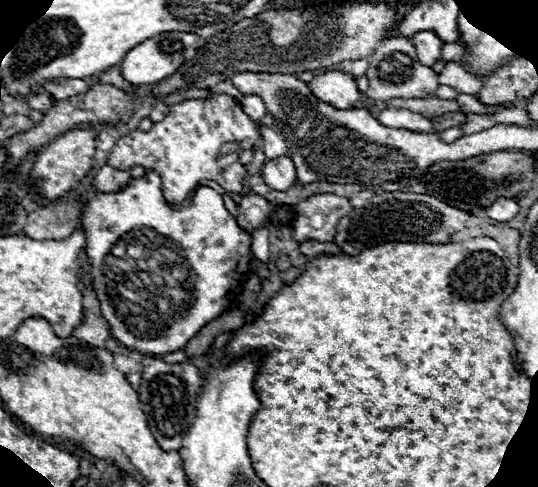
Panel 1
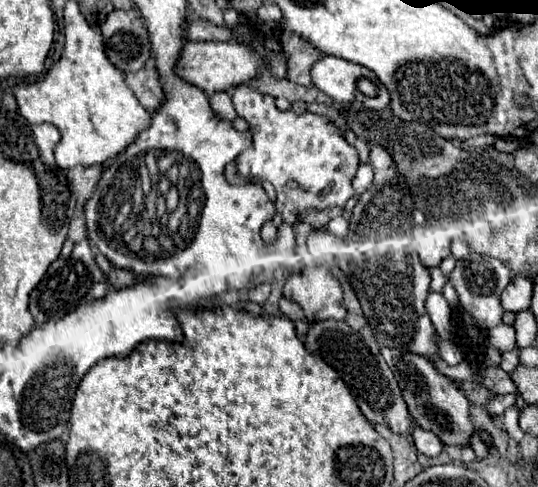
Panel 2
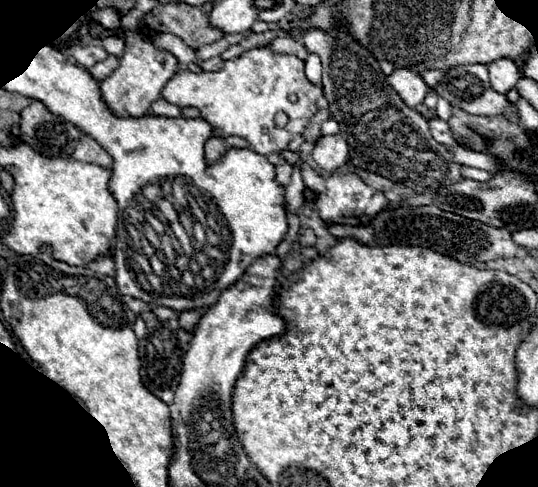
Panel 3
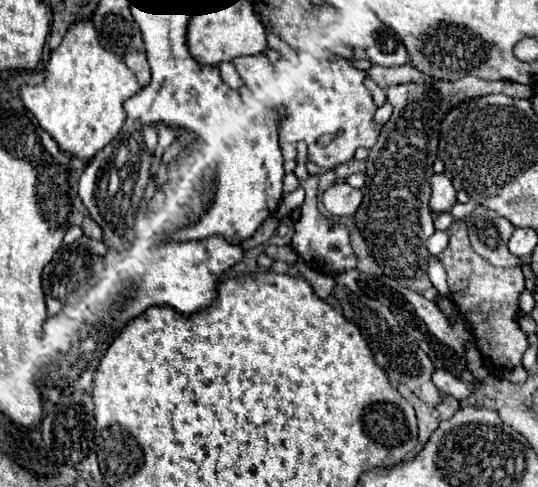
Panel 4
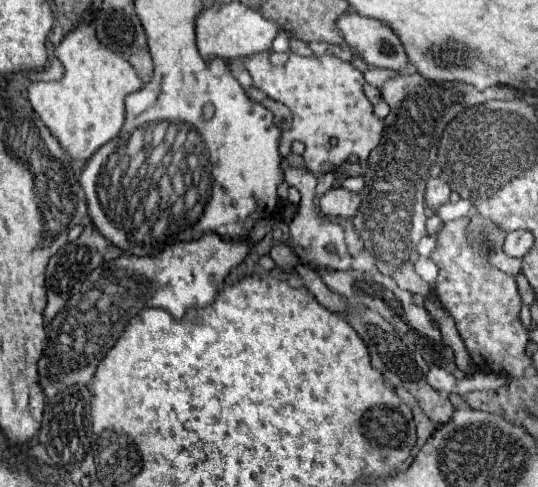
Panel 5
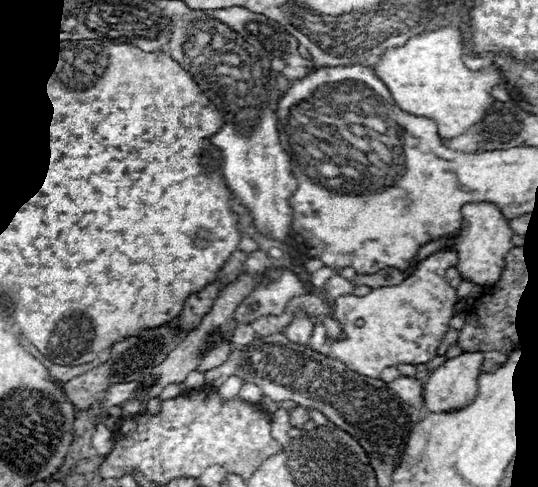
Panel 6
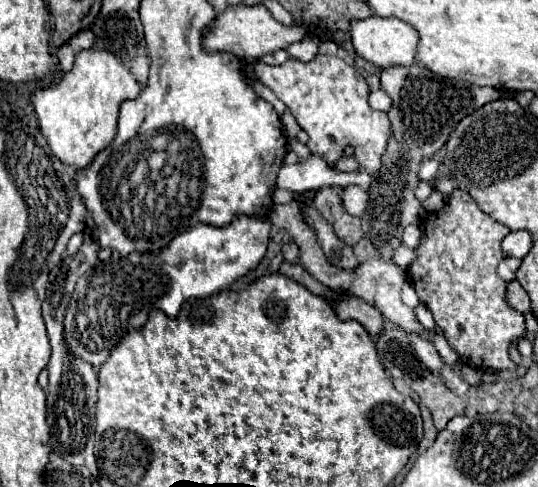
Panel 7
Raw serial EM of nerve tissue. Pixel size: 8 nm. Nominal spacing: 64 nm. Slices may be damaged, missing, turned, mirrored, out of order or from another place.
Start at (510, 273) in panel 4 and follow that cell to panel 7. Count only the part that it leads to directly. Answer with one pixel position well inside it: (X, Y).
(456, 276)

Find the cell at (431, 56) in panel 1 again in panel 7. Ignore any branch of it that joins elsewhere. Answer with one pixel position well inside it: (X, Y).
(518, 244)

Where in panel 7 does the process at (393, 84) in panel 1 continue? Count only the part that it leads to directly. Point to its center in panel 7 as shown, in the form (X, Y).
(508, 269)

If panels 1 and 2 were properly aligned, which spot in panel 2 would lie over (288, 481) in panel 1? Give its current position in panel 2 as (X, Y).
(81, 427)

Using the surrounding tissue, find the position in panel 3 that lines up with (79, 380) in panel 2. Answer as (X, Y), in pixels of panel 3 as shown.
(229, 424)

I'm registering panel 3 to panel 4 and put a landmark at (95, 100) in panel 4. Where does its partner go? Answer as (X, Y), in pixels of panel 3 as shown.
(78, 209)

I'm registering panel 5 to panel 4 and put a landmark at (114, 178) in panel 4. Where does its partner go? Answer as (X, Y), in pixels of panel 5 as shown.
(119, 174)

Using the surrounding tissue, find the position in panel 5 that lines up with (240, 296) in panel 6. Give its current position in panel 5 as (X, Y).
(325, 265)

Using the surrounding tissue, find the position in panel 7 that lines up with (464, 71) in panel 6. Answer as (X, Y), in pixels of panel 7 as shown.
(70, 76)

